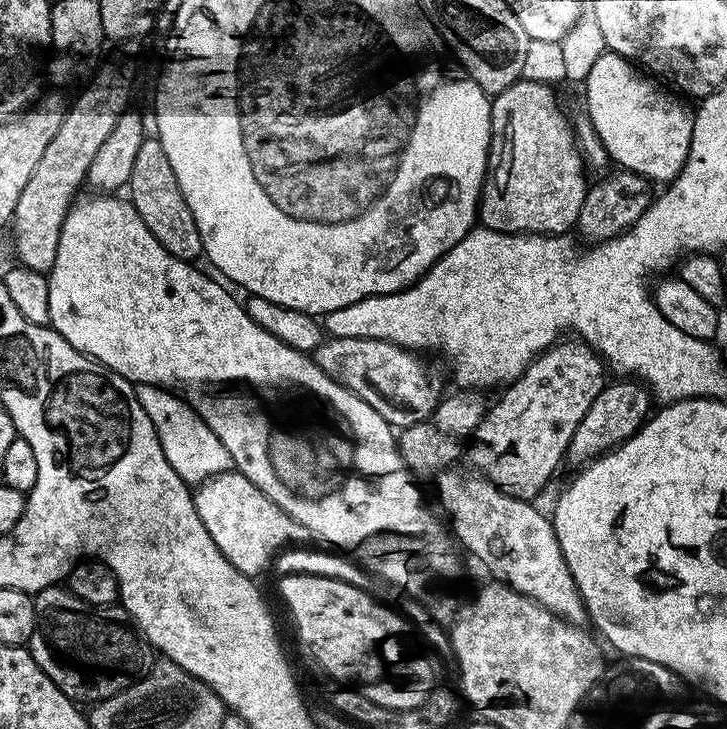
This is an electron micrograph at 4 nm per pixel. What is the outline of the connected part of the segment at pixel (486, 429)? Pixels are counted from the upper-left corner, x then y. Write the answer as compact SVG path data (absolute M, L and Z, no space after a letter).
M564 338L530 362L521 376L511 381L499 393L496 405L489 407L482 422L476 428L476 435L466 452L466 460L479 475L485 476L494 486L519 500L535 501L536 495L547 486L556 472L560 460L565 459L570 438L578 430L578 422L586 418L590 402L598 398L606 383L606 364L602 357L579 338Z

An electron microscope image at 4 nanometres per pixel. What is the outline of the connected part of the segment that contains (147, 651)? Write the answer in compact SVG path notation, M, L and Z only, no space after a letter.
M64 586L43 588L34 599L34 634L26 647L46 678L77 705L91 706L110 698L152 669L154 649L122 606L90 606Z

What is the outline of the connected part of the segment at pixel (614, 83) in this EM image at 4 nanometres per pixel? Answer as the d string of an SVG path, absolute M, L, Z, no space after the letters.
M607 50L590 66L590 74L582 81L588 103L586 115L598 138L602 138L609 161L625 172L637 172L649 182L670 182L690 154L693 113L684 109L683 99L675 100L667 87L659 86L664 87L632 61Z

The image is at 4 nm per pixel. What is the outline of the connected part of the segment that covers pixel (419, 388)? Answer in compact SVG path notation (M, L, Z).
M328 336L324 343L317 346L314 359L322 374L330 374L338 386L346 386L366 406L378 410L382 418L393 430L409 428L414 422L430 418L430 414L440 405L440 376L428 372L423 355L411 348L400 348L385 340L374 338L346 338L345 336Z

